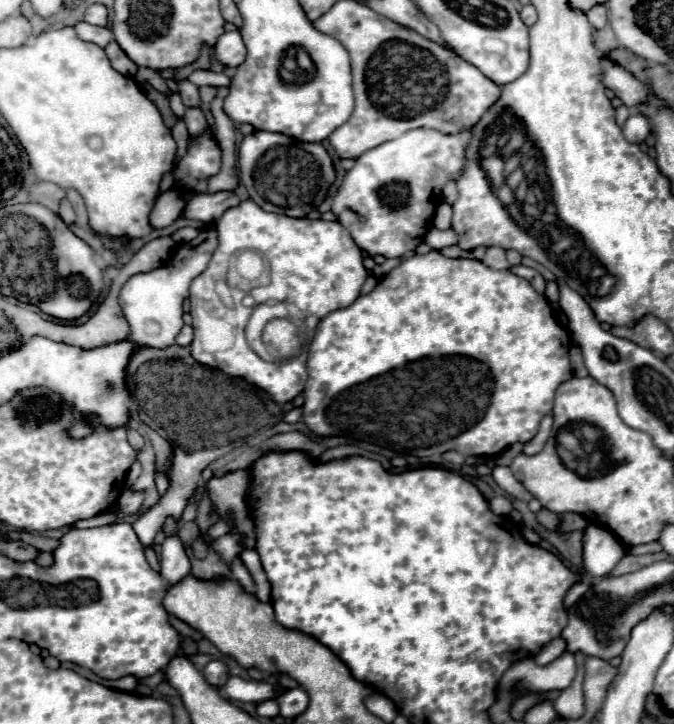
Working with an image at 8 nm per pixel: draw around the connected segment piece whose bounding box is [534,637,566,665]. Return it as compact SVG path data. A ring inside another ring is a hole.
M558 637L558 639L550 641L548 645L544 645L542 651L540 651L538 655L534 655L534 661L536 661L538 665L548 665L548 663L552 663L554 659L558 659L564 651L566 651L566 641L564 641L562 637Z

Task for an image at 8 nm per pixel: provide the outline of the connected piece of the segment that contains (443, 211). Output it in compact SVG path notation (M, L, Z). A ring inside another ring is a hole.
M442 203L438 209L436 209L436 215L434 215L434 225L438 229L448 229L450 227L450 221L452 221L452 207L448 203Z

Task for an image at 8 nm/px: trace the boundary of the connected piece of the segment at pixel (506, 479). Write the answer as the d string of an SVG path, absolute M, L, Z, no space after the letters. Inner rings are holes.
M494 467L492 477L494 477L494 481L498 483L498 487L502 487L508 495L512 495L512 497L516 497L516 499L520 499L520 501L530 501L530 499L532 499L530 491L526 491L526 489L522 487L522 483L516 481L516 477L514 477L512 471L510 471L510 467Z

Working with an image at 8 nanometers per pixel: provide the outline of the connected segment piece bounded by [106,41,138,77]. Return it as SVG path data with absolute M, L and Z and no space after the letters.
M110 41L110 43L106 45L106 55L108 55L112 67L114 67L118 73L122 73L122 75L130 75L130 77L136 75L138 65L136 65L136 63L134 63L134 61L132 61L132 59L118 47L116 41Z

